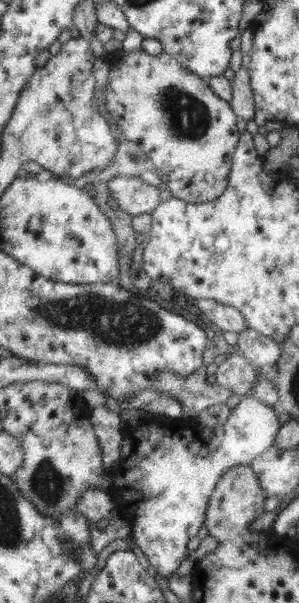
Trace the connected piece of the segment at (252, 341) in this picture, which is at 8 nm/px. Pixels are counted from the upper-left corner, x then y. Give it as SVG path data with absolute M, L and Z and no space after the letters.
M252 329L239 333L238 351L259 369L265 365L274 366L281 358L282 348L280 342L268 338Z

